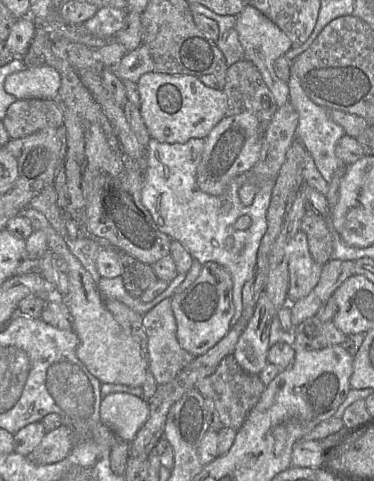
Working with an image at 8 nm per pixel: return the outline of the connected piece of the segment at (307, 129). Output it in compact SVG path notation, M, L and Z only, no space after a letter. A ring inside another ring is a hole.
M291 74L287 83L290 91L289 101L298 113L296 138L302 142L307 152L313 158L316 168L329 184L335 171L345 166L343 161L336 156L335 147L338 140L346 133L340 125L330 118L328 108L317 105L305 94L296 74Z

